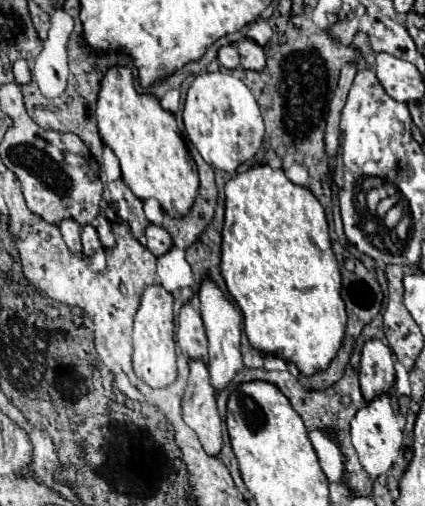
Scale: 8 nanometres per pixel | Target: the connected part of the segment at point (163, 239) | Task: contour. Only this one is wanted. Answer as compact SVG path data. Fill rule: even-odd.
M148 224L146 228L146 248L154 254L154 256L162 256L166 254L170 248L172 248L172 238L170 234L162 228L162 226L154 226L154 224Z

